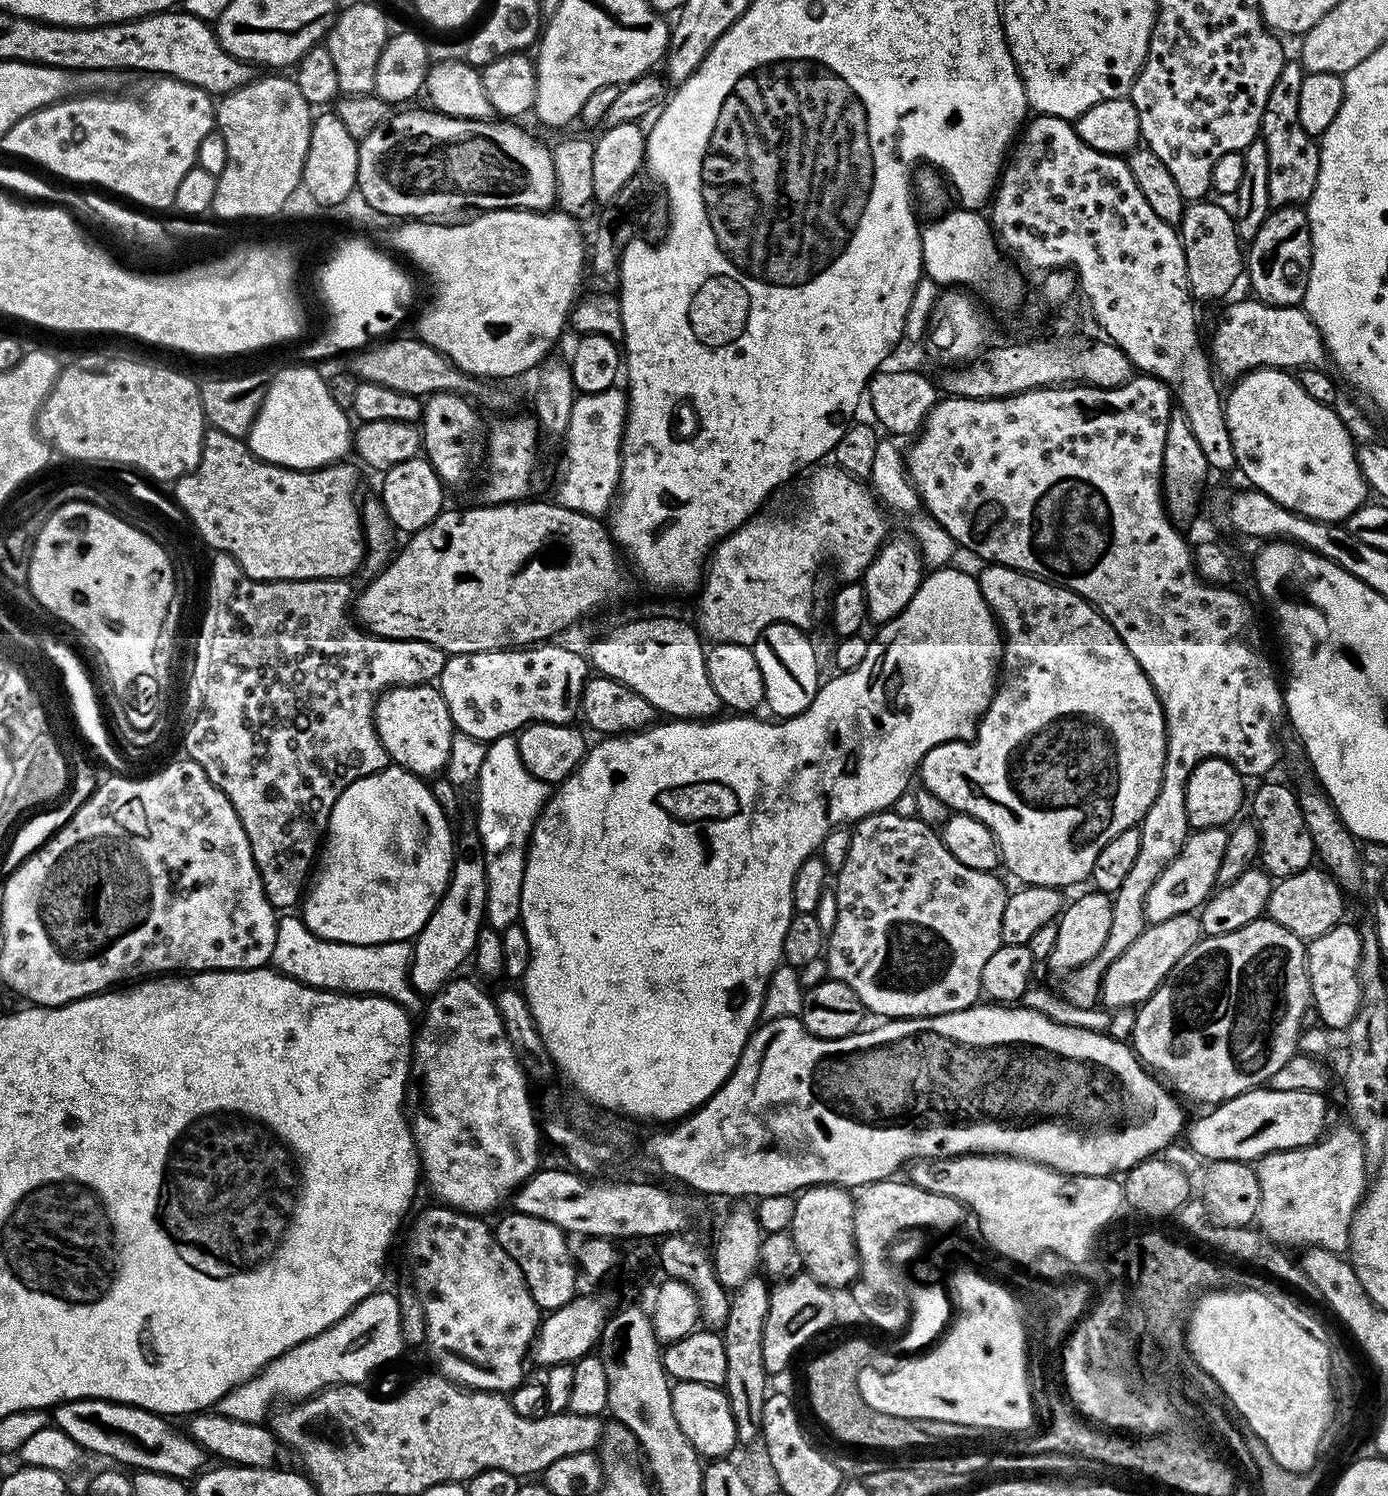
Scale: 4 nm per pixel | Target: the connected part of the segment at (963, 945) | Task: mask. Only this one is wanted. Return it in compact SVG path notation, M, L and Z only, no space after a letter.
M885 810L883 812L875 812L873 816L863 816L860 820L855 821L854 827L851 829L852 837L848 840L848 849L844 852L844 861L840 864L840 873L835 873L834 884L836 880L836 921L833 922L832 928L830 924L830 931L827 933L826 942L826 959L828 962L828 974L831 979L840 981L850 988L863 1002L865 1009L869 1013L872 1012L876 1018L887 1018L889 1020L906 1020L914 1016L937 1016L938 1014L950 1014L957 1012L963 1008L970 1008L973 1004L981 999L982 989L980 983L982 982L982 966L986 966L986 962L990 959L990 954L994 954L994 950L1000 948L1000 931L1002 930L1002 910L1006 906L1009 893L1004 892L1004 884L992 872L983 872L982 870L970 870L970 866L962 866L962 862L958 862L958 858L954 858L954 854L950 854L950 850L946 850L941 833L937 831L933 825L924 824L923 821L917 819L916 816L910 818L902 818L902 814L898 814L894 810Z

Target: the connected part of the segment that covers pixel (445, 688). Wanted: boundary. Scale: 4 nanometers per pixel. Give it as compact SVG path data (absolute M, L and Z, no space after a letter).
M541 642L535 646L525 647L523 650L501 650L498 652L461 652L459 654L452 654L445 659L444 669L442 674L438 677L438 687L445 699L446 706L450 710L450 718L452 719L455 731L457 733L464 733L470 738L481 740L483 742L491 742L502 738L503 736L510 736L519 733L521 729L528 727L530 724L536 723L550 723L550 724L564 724L571 725L577 719L580 711L580 699L584 693L584 684L590 679L590 664L582 655L579 656L572 648L563 648L562 645L556 644L560 642Z

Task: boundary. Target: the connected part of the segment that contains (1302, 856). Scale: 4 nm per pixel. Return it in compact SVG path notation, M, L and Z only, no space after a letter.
M1264 784L1253 796L1251 793L1250 808L1251 804L1251 819L1260 833L1258 860L1263 871L1272 878L1283 878L1309 867L1314 860L1314 849L1310 830L1306 830L1306 822L1296 802L1295 791L1284 784Z

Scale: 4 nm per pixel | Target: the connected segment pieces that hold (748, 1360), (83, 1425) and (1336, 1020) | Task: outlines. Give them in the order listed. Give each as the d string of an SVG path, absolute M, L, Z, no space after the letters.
M754 1275L742 1282L742 1286L735 1289L730 1297L729 1317L726 1318L722 1329L726 1346L726 1382L722 1386L722 1391L728 1397L737 1441L745 1446L753 1438L761 1435L760 1423L764 1413L764 1402L770 1395L770 1374L764 1369L762 1362L762 1330L772 1297L769 1281L763 1275Z
M102 1399L68 1400L56 1405L50 1416L53 1425L61 1429L78 1448L106 1456L126 1468L190 1480L208 1462L207 1453L195 1440L185 1433L175 1432L161 1414L144 1408Z
M1347 922L1336 924L1326 934L1307 941L1308 977L1312 987L1311 1003L1325 1029L1347 1029L1360 1012L1360 934Z

